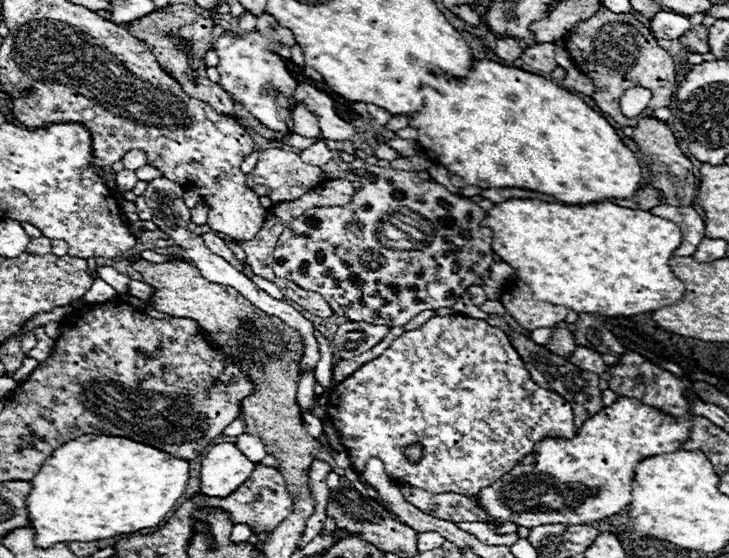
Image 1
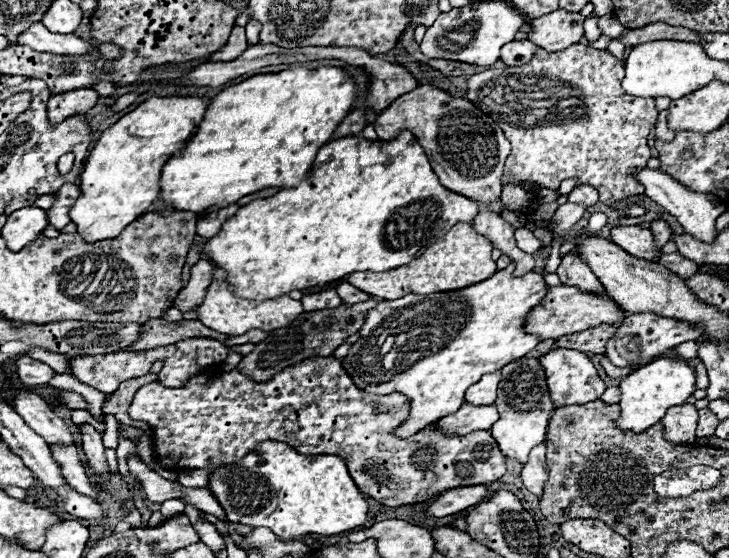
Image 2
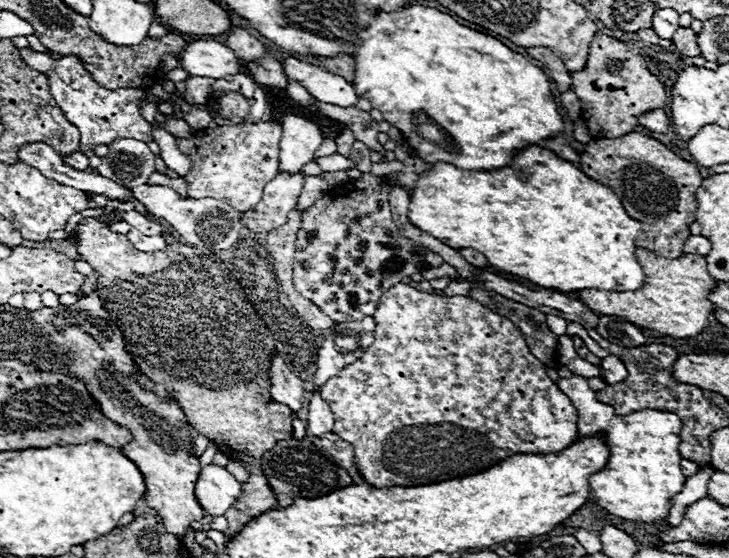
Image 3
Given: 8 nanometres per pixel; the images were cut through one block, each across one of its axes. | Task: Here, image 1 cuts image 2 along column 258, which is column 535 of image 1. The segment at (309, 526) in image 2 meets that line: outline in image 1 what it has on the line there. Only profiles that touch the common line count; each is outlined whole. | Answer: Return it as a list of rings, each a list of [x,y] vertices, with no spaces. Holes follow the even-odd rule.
[[[618,398],[612,406],[606,406],[598,414],[590,416],[584,426],[578,428],[574,438],[540,440],[528,456],[524,456],[510,472],[506,472],[506,476],[498,478],[490,488],[482,488],[476,500],[490,514],[490,518],[514,522],[516,526],[524,528],[534,528],[542,524],[590,524],[618,514],[630,504],[634,466],[638,464],[638,460],[680,450],[682,442],[686,442],[688,432],[690,422],[686,420],[666,416],[636,398]]]

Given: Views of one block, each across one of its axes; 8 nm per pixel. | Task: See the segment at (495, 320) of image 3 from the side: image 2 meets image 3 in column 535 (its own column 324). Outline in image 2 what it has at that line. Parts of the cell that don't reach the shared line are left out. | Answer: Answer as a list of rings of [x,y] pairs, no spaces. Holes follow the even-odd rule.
[[[334,354],[302,360],[290,368],[284,368],[266,382],[254,382],[250,376],[238,372],[236,368],[230,372],[212,372],[212,376],[210,370],[200,372],[188,380],[188,386],[182,388],[168,388],[160,382],[150,382],[136,392],[128,414],[130,418],[140,420],[152,428],[156,458],[170,472],[214,472],[214,468],[222,468],[222,464],[236,462],[248,452],[256,450],[258,444],[266,440],[278,440],[290,444],[300,454],[340,456],[346,460],[346,468],[358,490],[364,496],[374,498],[390,508],[426,502],[452,488],[490,484],[506,474],[506,456],[490,436],[490,430],[454,436],[438,430],[434,422],[410,438],[394,436],[394,428],[402,426],[410,416],[410,400],[400,392],[376,396],[360,390],[346,374],[342,360],[334,358]]]

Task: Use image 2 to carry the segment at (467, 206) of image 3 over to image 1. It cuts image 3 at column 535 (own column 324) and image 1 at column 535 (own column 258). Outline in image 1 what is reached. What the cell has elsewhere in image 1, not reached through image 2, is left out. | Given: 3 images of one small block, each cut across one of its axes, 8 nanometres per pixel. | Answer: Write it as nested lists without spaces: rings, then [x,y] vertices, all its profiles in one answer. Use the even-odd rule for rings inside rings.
[[[510,198],[494,204],[482,226],[492,230],[492,252],[506,264],[514,266],[516,276],[526,282],[538,302],[566,306],[574,312],[598,312],[602,316],[636,316],[640,312],[654,312],[662,306],[676,304],[684,294],[684,284],[678,280],[668,260],[682,242],[680,228],[660,216],[644,210],[624,208],[614,202],[594,204],[552,204],[542,200]]]

